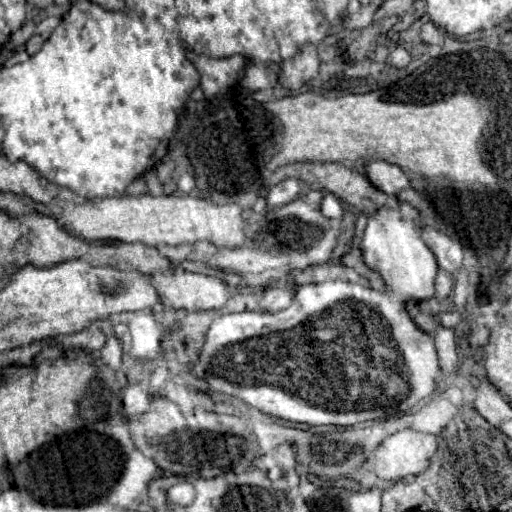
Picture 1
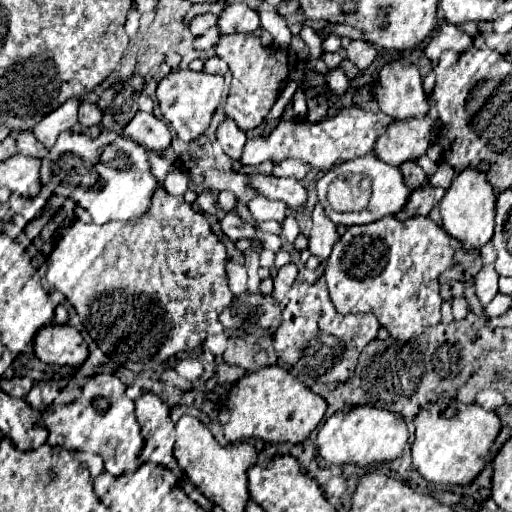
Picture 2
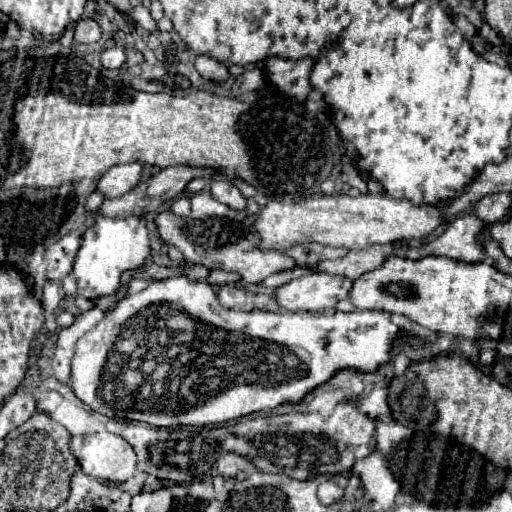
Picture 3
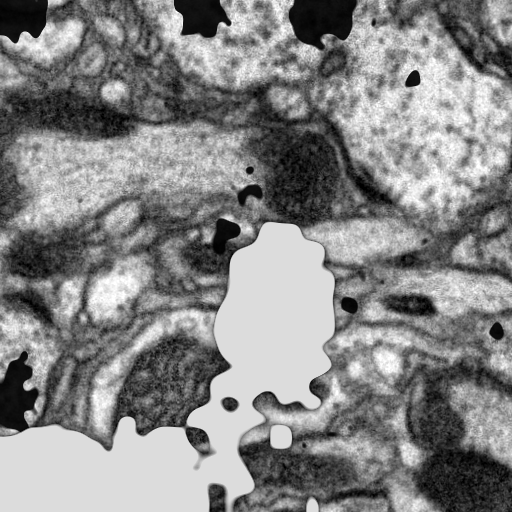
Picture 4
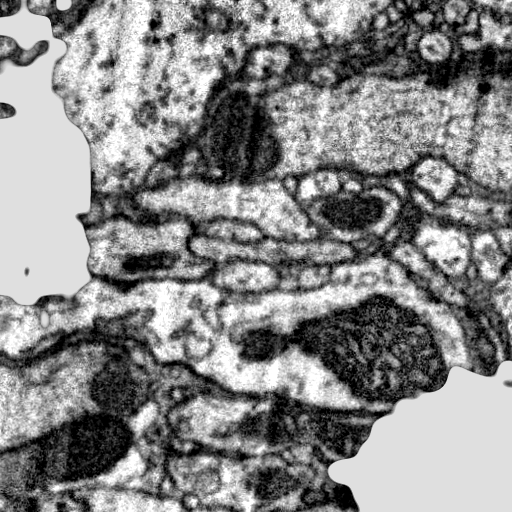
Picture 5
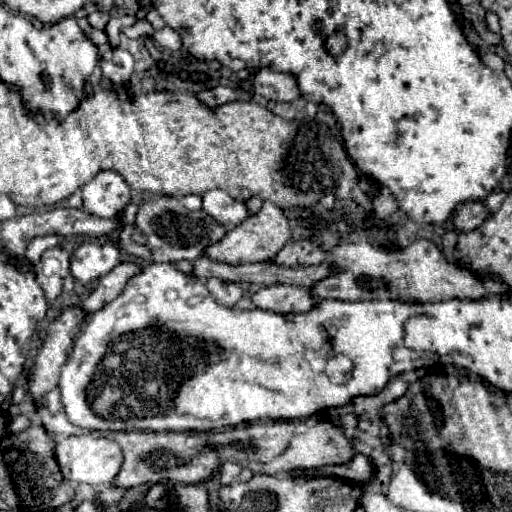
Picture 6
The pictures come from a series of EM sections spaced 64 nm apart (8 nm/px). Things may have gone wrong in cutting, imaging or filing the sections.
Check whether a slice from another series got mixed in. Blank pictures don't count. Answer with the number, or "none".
2

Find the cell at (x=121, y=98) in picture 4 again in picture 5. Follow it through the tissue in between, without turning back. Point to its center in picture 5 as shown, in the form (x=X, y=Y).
(x=434, y=48)

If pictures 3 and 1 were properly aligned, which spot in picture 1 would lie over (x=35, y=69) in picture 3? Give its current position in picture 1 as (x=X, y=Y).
(x=476, y=69)

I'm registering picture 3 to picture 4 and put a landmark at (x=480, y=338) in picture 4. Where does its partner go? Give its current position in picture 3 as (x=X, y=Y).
(x=464, y=326)

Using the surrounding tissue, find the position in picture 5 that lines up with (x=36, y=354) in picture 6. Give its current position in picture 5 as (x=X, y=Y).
(x=501, y=343)

